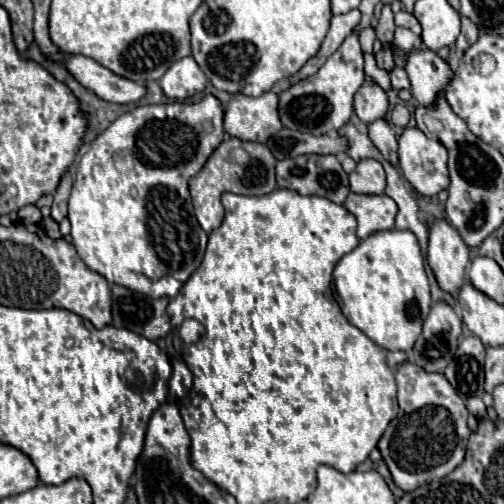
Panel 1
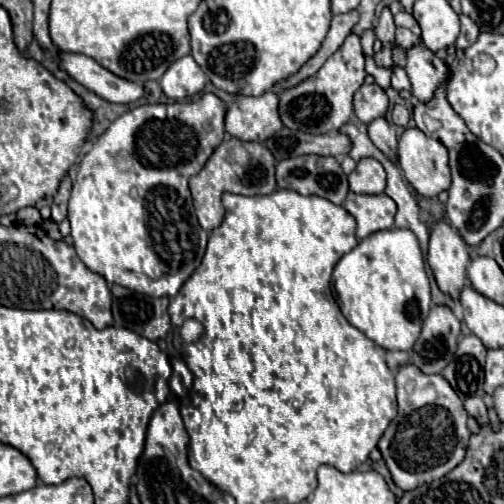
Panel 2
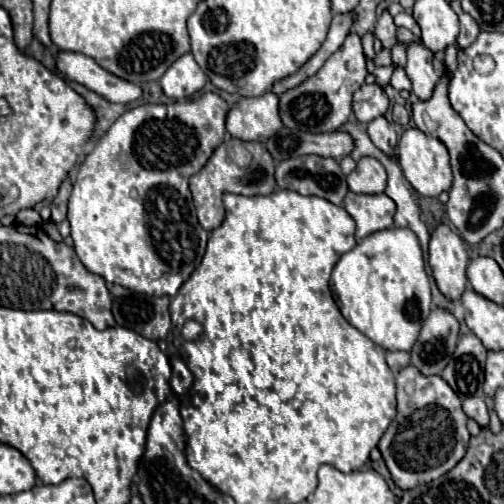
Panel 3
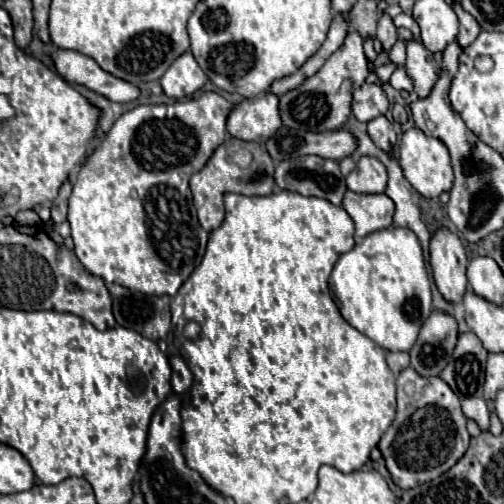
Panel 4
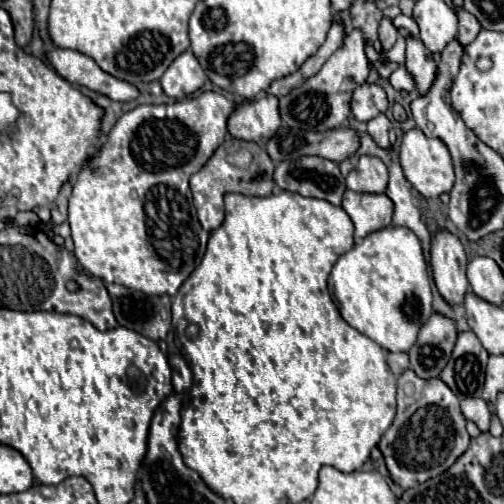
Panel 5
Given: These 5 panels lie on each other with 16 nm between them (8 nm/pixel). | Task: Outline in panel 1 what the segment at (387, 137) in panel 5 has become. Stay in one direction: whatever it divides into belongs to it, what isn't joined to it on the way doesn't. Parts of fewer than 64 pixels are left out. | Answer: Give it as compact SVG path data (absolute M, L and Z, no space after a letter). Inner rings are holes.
M384 118L374 120L368 126L368 136L374 142L374 146L384 154L384 158L390 160L394 166L398 166L398 154L396 154L398 142L396 142L396 134L394 134L392 126Z

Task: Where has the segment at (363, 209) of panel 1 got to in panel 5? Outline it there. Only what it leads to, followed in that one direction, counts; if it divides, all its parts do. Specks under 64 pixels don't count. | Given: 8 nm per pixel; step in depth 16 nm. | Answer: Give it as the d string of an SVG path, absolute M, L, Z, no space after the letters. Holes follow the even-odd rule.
M346 190L342 198L342 210L354 222L356 242L374 230L386 228L390 224L394 204L386 194L364 194Z

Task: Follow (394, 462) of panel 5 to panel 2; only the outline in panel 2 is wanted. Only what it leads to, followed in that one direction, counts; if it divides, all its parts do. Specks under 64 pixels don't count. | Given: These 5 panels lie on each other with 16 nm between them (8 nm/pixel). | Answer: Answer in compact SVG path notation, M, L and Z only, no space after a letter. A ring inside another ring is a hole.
M408 364L402 366L396 374L396 388L398 388L398 416L390 422L384 436L378 442L378 450L392 474L392 480L402 490L412 490L420 484L432 482L444 474L448 474L466 454L470 432L466 428L468 414L462 408L462 400L456 396L452 386L442 376L424 376L416 366Z

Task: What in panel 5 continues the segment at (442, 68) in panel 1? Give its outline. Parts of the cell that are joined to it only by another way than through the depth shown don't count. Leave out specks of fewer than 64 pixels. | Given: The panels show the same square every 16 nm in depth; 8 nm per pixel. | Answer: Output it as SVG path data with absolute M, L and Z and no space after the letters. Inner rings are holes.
M410 36L406 40L406 62L404 62L404 66L414 76L418 94L424 94L434 82L436 62L432 60L432 54L424 48L424 44L418 36Z

